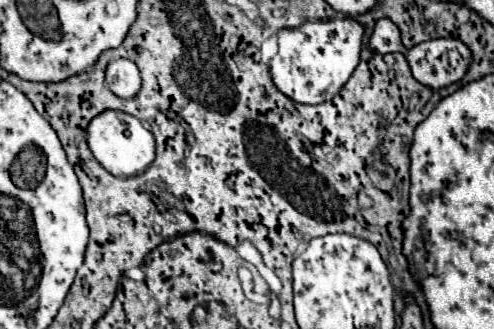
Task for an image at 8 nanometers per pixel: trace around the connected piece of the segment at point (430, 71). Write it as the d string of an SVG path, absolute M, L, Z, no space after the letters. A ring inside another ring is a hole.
M454 38L428 40L402 52L408 58L414 78L434 90L462 80L472 62L468 46Z

